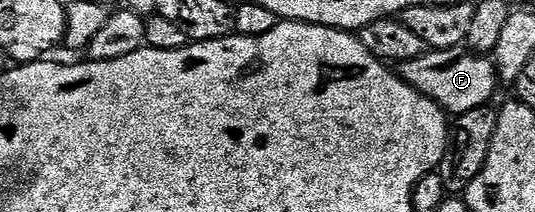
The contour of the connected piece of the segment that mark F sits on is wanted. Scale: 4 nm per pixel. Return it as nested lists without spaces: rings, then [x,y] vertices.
[[[464,46],[434,48],[423,52],[418,58],[410,58],[410,62],[402,62],[398,71],[407,84],[430,98],[452,118],[483,104],[491,105],[492,95],[498,89],[495,63],[487,55],[477,54]]]

